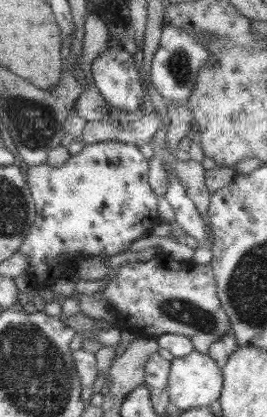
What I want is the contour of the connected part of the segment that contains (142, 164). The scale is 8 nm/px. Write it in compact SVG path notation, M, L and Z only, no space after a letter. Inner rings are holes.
M100 141L86 144L82 152L71 155L61 167L47 163L32 165L26 171L26 182L35 202L36 219L34 225L19 247L19 252L27 257L29 266L26 276L34 289L50 288L60 278L76 277L79 260L91 256L111 256L125 252L139 237L152 235L152 227L160 224L158 216L158 196L148 184L149 160L142 155L138 146L122 141Z

